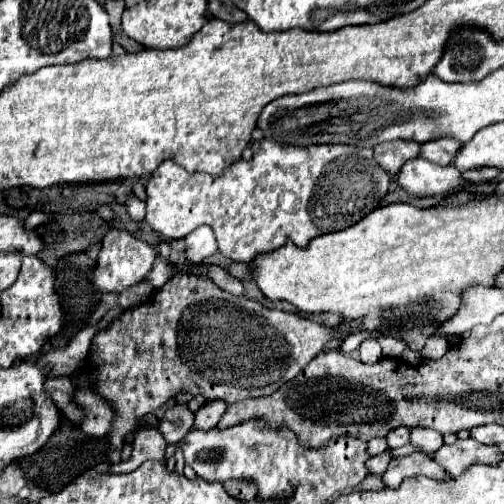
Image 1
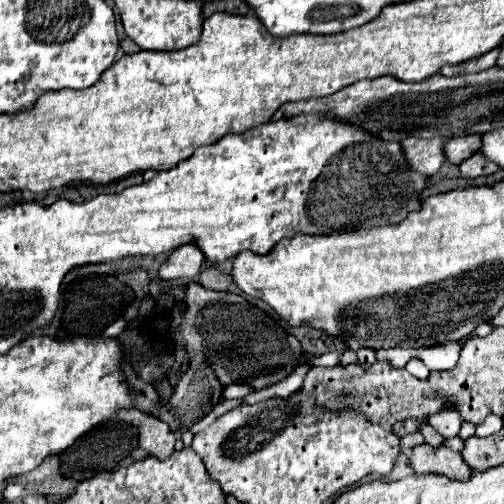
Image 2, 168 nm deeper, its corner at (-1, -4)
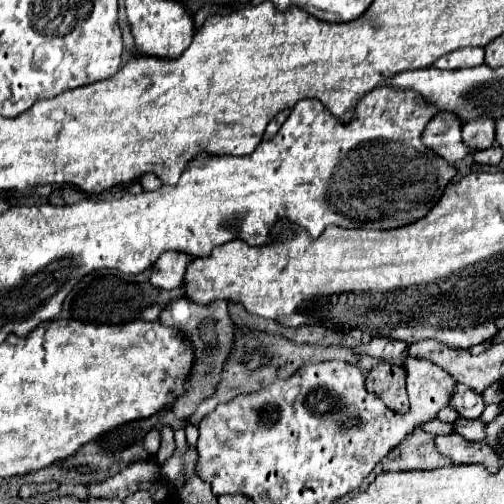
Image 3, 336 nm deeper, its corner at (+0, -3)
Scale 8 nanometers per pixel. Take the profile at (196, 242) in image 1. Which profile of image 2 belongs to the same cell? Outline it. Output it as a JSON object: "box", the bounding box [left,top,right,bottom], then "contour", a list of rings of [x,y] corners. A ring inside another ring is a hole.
{"box":[158,244,204,280],"contour":[[[184,244],[168,256],[168,260],[160,266],[158,274],[162,280],[194,278],[202,270],[202,262],[204,254],[194,244]]]}

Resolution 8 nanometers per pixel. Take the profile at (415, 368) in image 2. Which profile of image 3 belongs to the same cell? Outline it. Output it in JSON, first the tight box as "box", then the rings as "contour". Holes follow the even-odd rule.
{"box":[449,385,483,419],"contour":[[[457,385],[451,393],[449,407],[453,407],[459,419],[477,419],[483,413],[483,397],[475,395],[469,387]]]}

